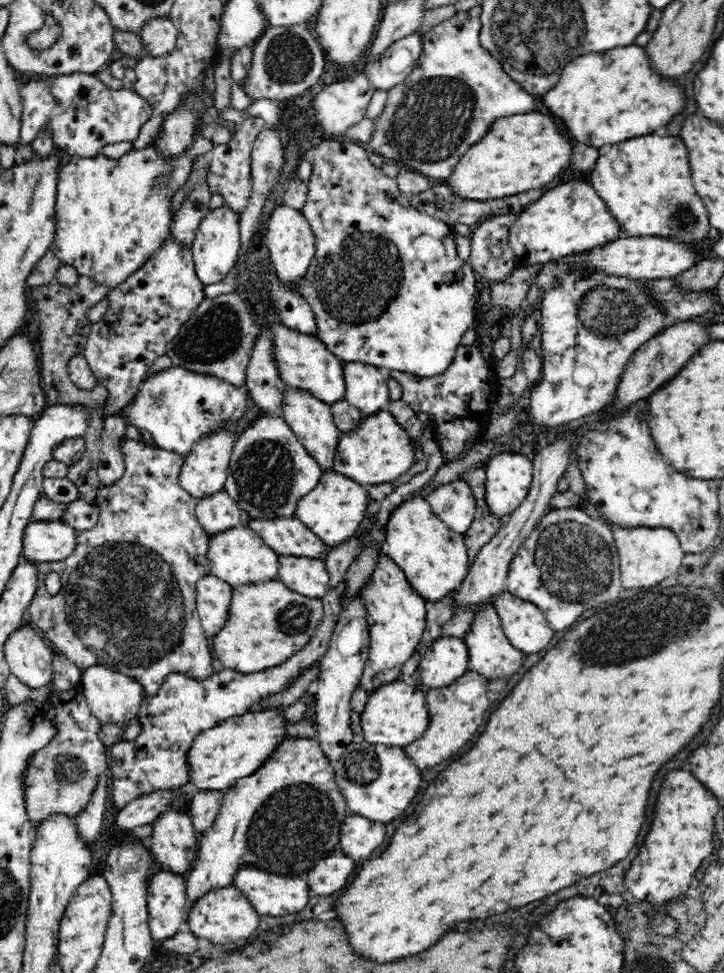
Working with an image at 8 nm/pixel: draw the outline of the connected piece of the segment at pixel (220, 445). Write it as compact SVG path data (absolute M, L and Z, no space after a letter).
M232 425L220 426L219 429L204 433L204 436L196 444L192 445L190 452L184 456L178 476L181 487L197 499L212 496L212 494L224 489L236 440L236 431L234 431Z

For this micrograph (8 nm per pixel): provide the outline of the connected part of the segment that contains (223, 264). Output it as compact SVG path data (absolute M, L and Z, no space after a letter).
M224 204L223 207L210 209L199 226L191 246L197 277L204 285L220 283L233 270L238 260L241 247L241 217L236 209Z

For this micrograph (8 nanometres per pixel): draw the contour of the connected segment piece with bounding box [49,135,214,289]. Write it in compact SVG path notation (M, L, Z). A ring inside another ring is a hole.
M199 135L194 136L180 154L165 154L158 148L158 143L152 141L143 148L130 149L119 160L111 160L102 152L94 157L72 156L58 172L57 228L49 250L62 264L73 266L80 275L111 289L118 286L150 260L168 238L172 238L171 205L174 197L189 181L194 160L202 155L210 156L212 147L212 141Z

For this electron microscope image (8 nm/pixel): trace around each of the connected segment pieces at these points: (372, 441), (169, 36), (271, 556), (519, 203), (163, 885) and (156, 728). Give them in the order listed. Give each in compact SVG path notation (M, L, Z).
M389 410L378 411L364 416L354 429L340 433L330 470L363 486L390 483L410 470L417 447Z
M150 18L140 28L138 38L146 49L146 56L163 57L174 50L178 40L178 29L170 18Z
M245 523L209 536L206 554L210 561L209 574L226 581L232 587L277 579L279 554L268 547L262 537Z
M432 184L429 190L418 195L410 196L410 202L412 206L417 208L420 212L426 212L429 216L432 216L437 220L442 220L450 226L464 224L472 229L483 220L495 215L519 215L520 212L530 204L530 202L538 200L538 196L542 196L546 190L548 190L548 188L540 188L540 190L534 190L534 192L518 194L518 196L478 201L461 198L446 185L441 186L439 184Z
M158 870L147 880L146 904L150 936L157 943L183 930L188 912L186 877Z
M342 582L338 588L330 589L327 595L321 598L325 615L310 643L279 666L253 673L225 668L219 673L212 673L206 680L197 680L186 673L170 673L156 696L146 697L140 706L137 722L142 728L139 735L134 740L119 739L108 748L108 773L112 777L112 798L118 810L144 793L187 787L186 752L194 742L194 738L204 730L214 728L214 725L223 720L248 713L265 697L286 690L286 686L292 684L296 676L300 676L302 672L319 663L320 656L328 651L336 622L344 608L343 599Z

